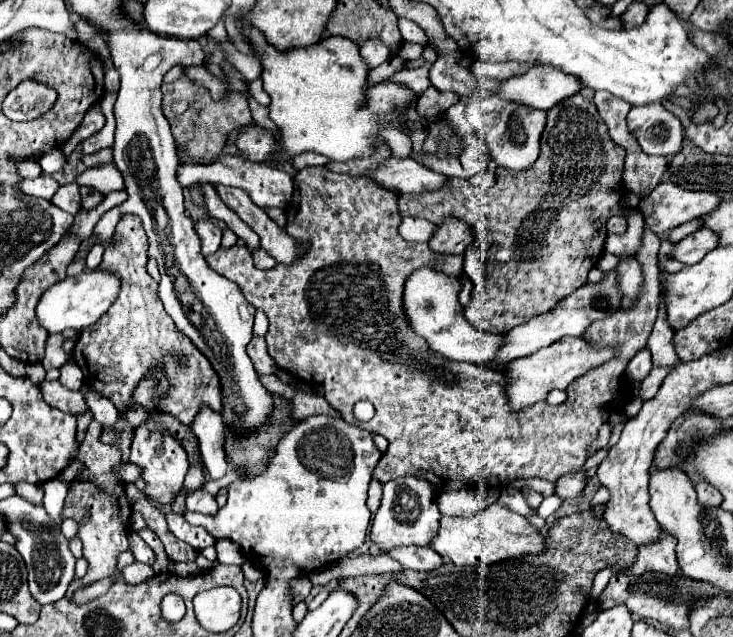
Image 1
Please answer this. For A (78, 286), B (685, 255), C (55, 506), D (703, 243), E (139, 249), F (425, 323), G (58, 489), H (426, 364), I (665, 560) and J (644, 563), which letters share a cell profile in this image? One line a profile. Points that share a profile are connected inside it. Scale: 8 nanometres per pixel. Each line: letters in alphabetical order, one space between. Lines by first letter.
A
B D
C G
E
F
H
I J

